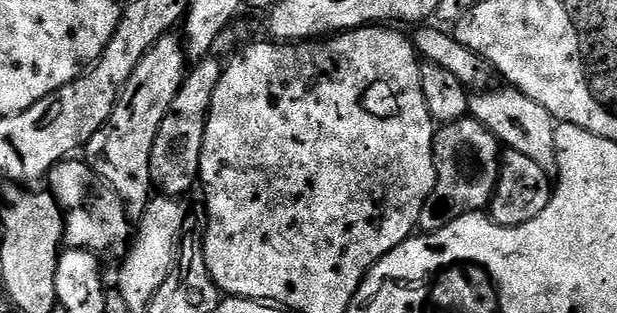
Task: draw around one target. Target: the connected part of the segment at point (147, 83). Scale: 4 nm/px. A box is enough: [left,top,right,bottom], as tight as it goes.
[83,33,187,217]

